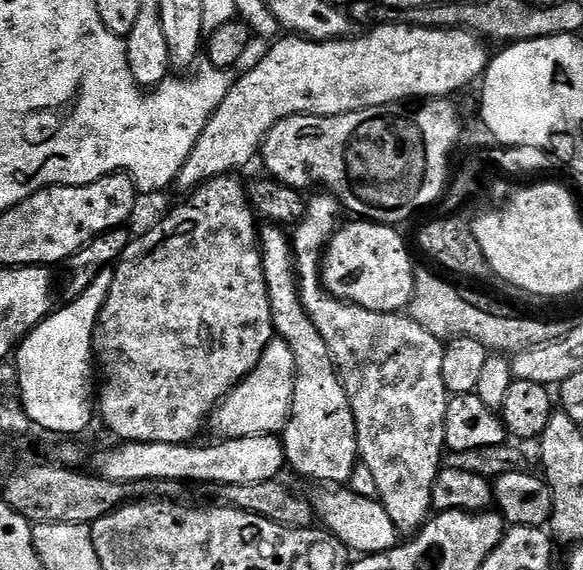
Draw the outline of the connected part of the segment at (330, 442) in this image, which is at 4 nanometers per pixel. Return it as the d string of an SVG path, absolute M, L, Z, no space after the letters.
M265 223L259 229L258 239L260 255L264 258L272 330L279 339L286 342L286 346L290 346L296 367L292 413L282 433L287 467L324 486L347 485L360 458L356 423L348 395L340 375L336 373L330 350L326 350L326 341L322 334L318 334L318 326L310 322L310 314L304 308L289 233L283 227Z

